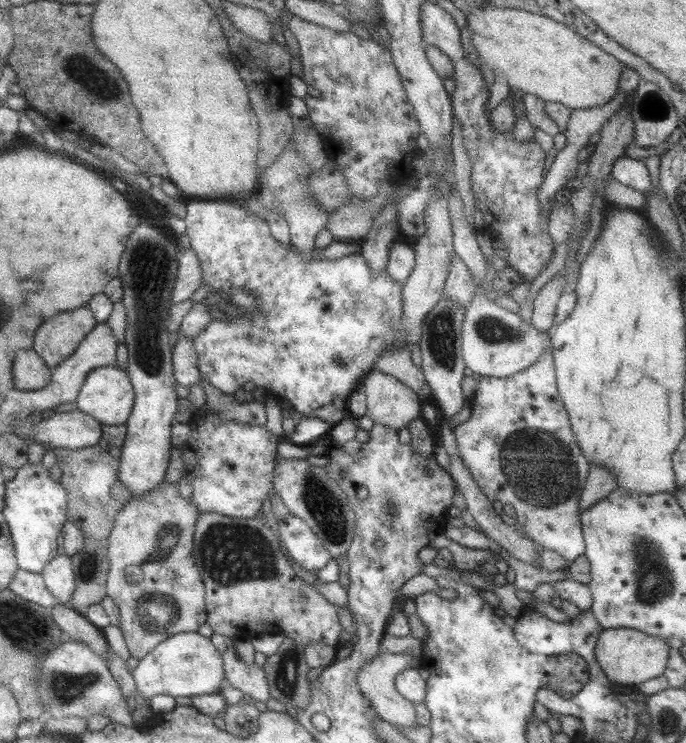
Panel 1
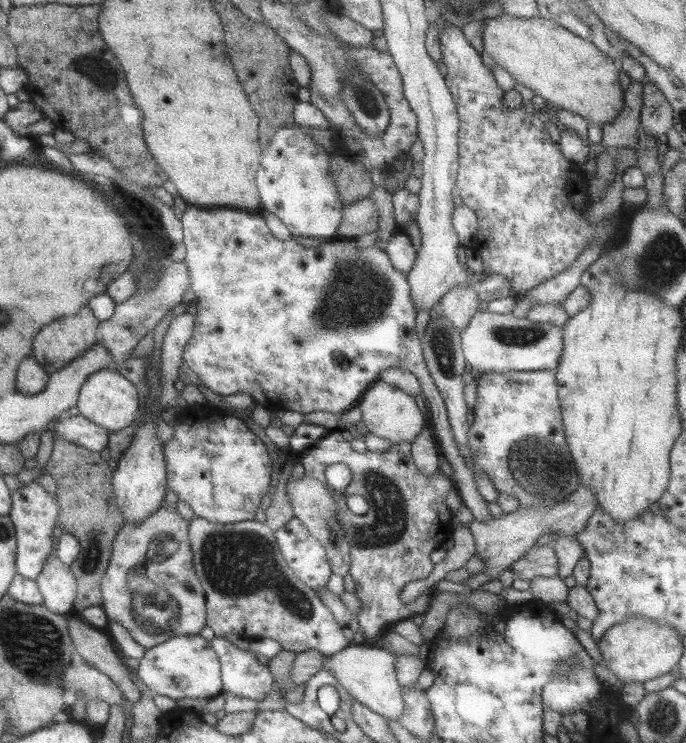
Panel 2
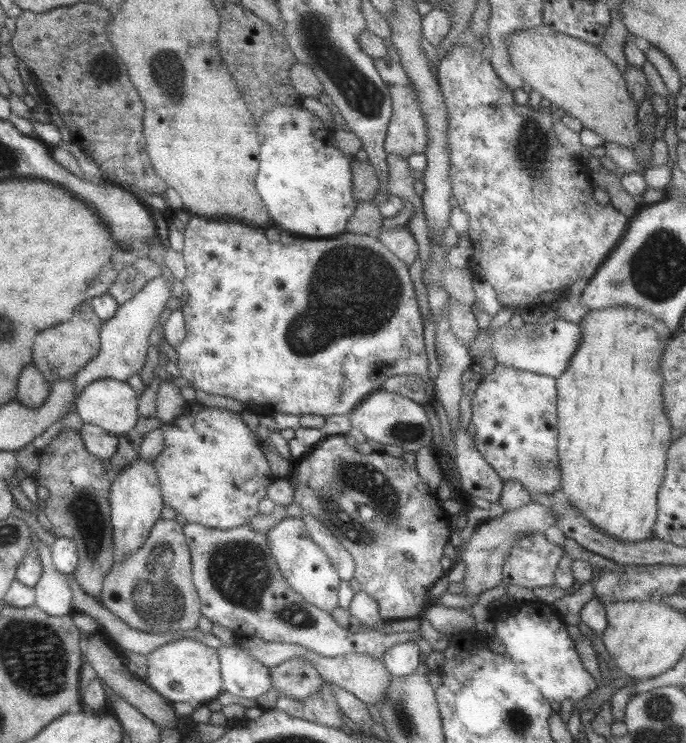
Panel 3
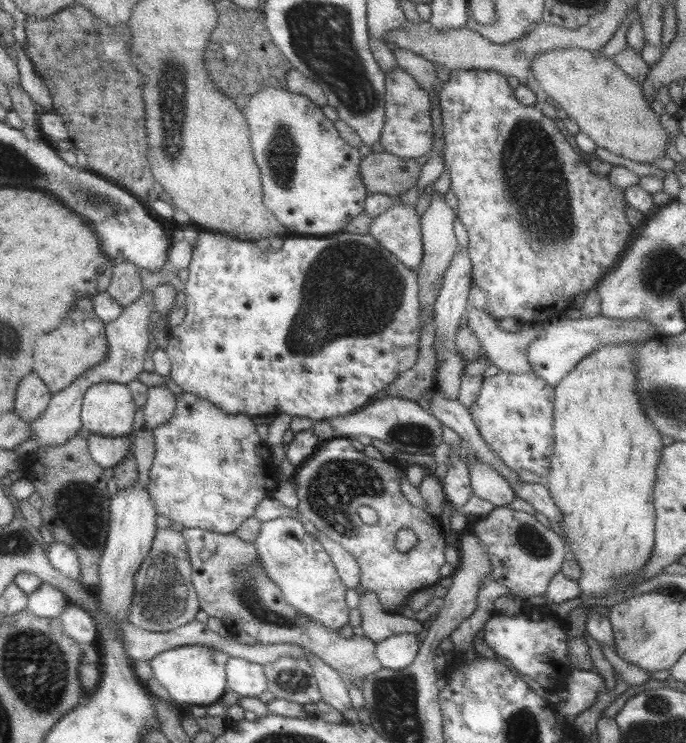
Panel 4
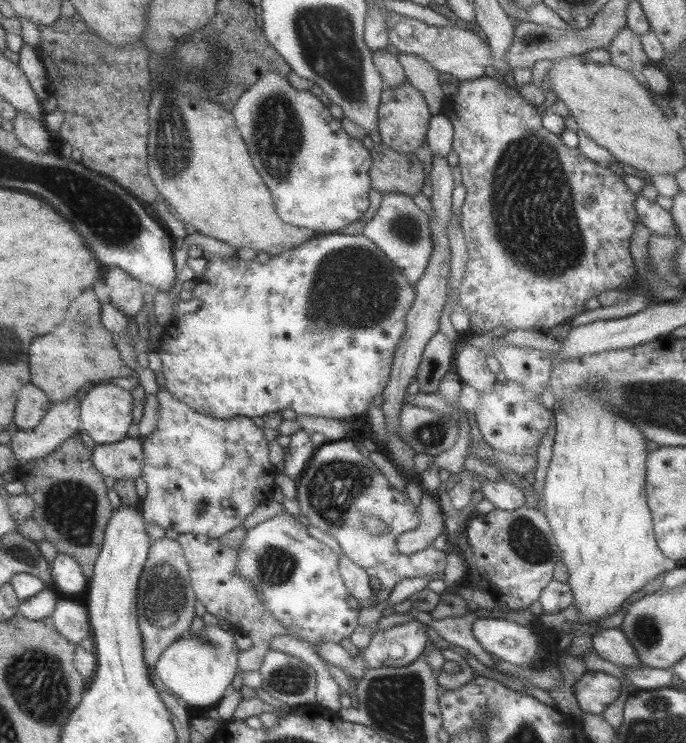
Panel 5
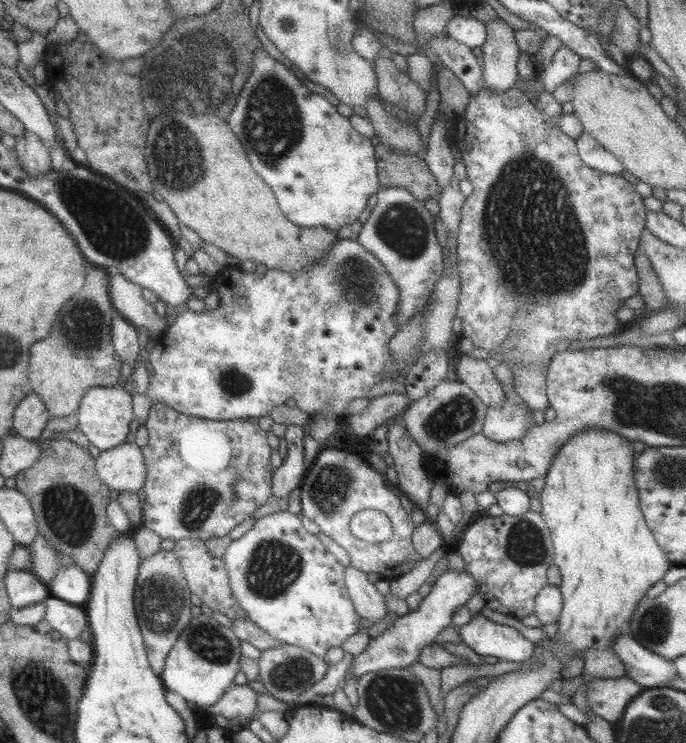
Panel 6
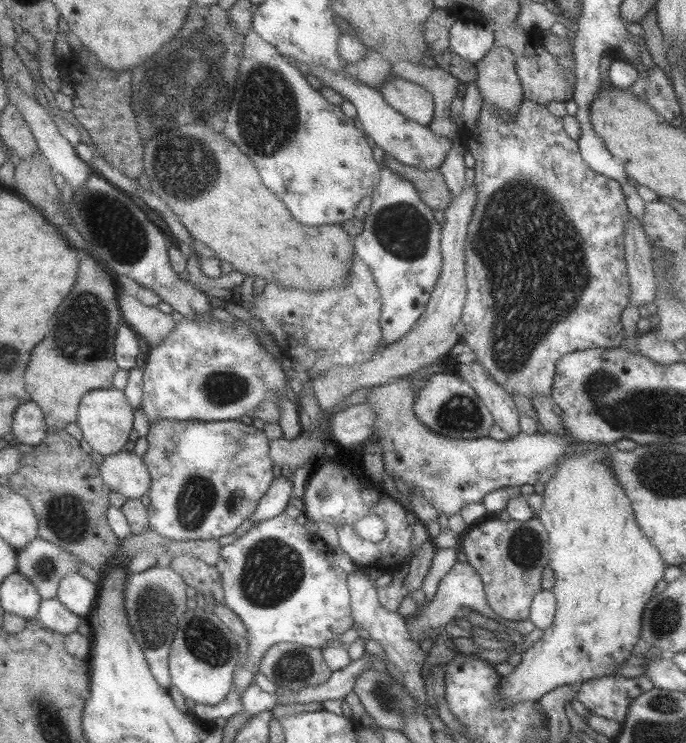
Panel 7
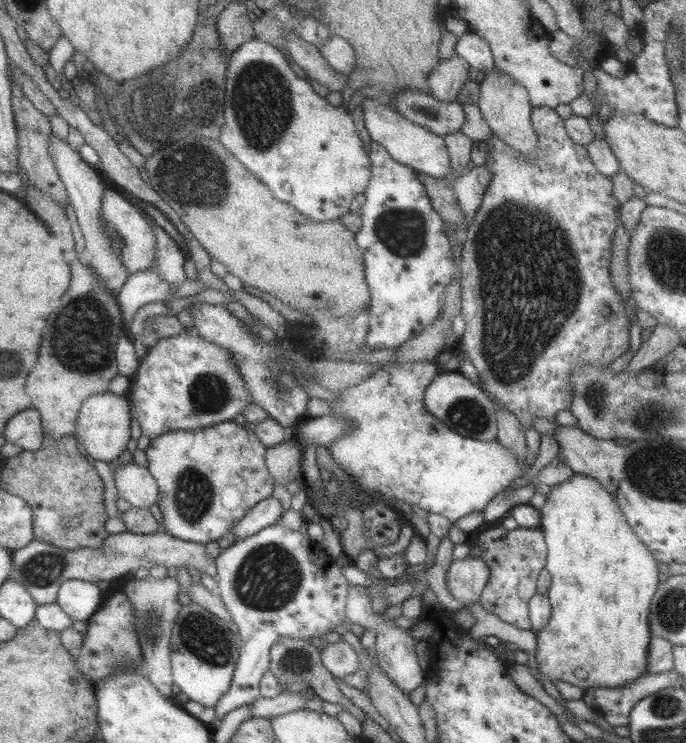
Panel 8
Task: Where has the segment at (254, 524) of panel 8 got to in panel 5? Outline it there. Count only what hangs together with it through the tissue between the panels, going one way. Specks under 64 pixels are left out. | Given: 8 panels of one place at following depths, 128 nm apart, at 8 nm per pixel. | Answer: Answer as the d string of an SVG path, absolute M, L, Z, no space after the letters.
M297 429L289 435L289 443L284 448L284 465L281 471L293 481L301 476L314 453L315 446L311 444L309 437L310 433Z

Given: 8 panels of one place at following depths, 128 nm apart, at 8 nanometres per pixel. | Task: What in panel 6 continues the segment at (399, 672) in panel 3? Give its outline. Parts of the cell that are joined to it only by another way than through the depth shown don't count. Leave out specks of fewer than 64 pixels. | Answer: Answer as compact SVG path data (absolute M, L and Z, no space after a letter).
M447 570L441 573L416 610L398 616L380 636L370 638L367 647L361 654L354 656L353 666L349 672L351 678L359 678L367 672L376 672L377 670L405 668L416 662L420 651L431 645L443 628L452 625L451 614L455 612L455 608L465 604L475 593L477 593L477 583L468 572Z

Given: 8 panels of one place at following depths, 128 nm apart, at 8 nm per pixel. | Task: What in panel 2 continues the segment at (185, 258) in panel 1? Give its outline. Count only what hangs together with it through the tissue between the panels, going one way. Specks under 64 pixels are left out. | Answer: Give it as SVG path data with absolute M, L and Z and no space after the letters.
M168 261L165 270L161 272L156 280L156 284L150 289L150 292L141 295L131 295L127 300L116 304L113 314L98 326L98 342L103 344L103 348L111 354L113 360L123 362L129 360L131 350L145 334L153 331L155 324L167 314L171 308L179 305L183 293L189 287L189 272L185 262Z

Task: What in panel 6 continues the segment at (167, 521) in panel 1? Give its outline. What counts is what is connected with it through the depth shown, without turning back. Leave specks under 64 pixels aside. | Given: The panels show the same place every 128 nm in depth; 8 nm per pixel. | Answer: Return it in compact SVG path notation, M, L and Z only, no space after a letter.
M157 550L139 563L133 591L138 628L145 646L148 666L159 677L165 658L191 618L188 589L181 564L173 550Z

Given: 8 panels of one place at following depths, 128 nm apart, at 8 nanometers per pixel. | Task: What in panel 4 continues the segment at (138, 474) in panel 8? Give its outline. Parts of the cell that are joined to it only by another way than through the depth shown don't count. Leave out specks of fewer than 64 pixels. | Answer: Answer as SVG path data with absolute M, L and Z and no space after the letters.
M93 434L86 439L90 457L101 467L113 467L129 454L129 439Z

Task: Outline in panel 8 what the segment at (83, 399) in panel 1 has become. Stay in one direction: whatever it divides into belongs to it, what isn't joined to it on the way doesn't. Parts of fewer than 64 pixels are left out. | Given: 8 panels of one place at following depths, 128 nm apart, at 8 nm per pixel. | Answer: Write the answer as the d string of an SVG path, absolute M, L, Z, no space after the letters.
M107 390L101 394L93 394L81 403L76 430L73 434L77 434L79 442L83 445L83 450L91 458L111 464L126 449L130 439L130 420L126 395L116 395Z

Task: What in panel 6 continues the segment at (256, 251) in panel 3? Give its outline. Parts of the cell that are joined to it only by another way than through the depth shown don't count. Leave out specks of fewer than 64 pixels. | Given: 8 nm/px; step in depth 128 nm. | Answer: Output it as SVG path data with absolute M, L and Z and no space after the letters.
M338 237L321 260L317 260L315 264L311 264L307 270L302 270L297 275L286 274L277 268L271 268L262 277L255 272L245 272L241 267L231 265L223 266L218 276L210 280L208 288L217 295L217 306L203 312L192 312L187 308L178 310L173 323L166 327L148 353L149 382L144 394L149 398L151 405L159 402L163 406L167 404L167 407L173 408L179 414L197 416L204 420L225 421L258 418L269 414L269 410L273 407L288 403L312 416L317 411L321 411L321 406L327 403L333 409L333 413L341 417L347 415L346 406L351 400L365 397L376 382L385 378L383 365L385 365L385 359L390 356L389 339L397 330L393 315L397 311L399 290L395 284L392 284L383 264L373 254L369 254L357 240Z

